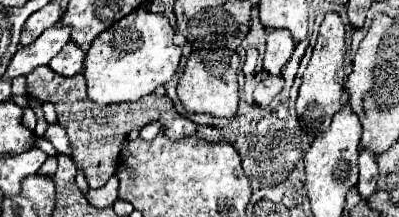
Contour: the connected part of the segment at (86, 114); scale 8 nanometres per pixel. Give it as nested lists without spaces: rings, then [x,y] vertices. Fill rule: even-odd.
[[[48,65],[36,67],[26,77],[28,83],[28,95],[44,101],[54,103],[58,123],[68,131],[70,149],[72,149],[72,161],[80,171],[84,171],[86,181],[92,189],[102,187],[114,173],[118,165],[118,153],[122,147],[122,141],[132,129],[142,129],[146,123],[158,121],[162,127],[162,133],[168,135],[170,141],[180,141],[184,137],[198,137],[208,141],[210,145],[216,143],[236,143],[236,135],[226,129],[214,129],[214,127],[202,127],[192,123],[190,119],[176,113],[172,101],[168,97],[158,95],[146,95],[134,103],[122,103],[122,105],[98,105],[88,99],[86,95],[86,79],[82,73],[74,77],[64,77],[54,73]]]

